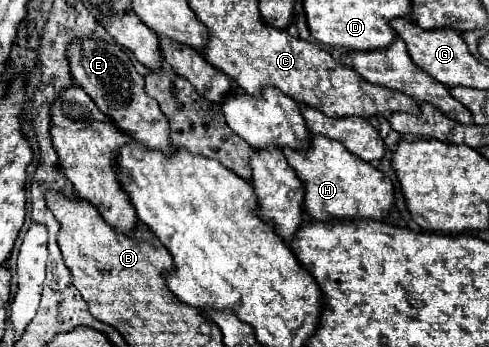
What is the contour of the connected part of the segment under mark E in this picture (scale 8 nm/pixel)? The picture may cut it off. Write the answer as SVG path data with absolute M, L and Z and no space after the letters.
M82 39L68 47L68 61L74 81L124 133L128 133L132 139L146 145L148 149L158 149L166 155L172 151L166 115L160 111L158 103L146 95L144 77L136 73L130 57L122 51L120 45L110 45L100 39Z

